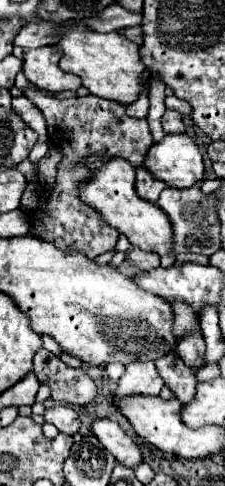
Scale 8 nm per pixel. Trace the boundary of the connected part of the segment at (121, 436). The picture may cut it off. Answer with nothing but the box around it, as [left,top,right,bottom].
[92,418,140,468]

